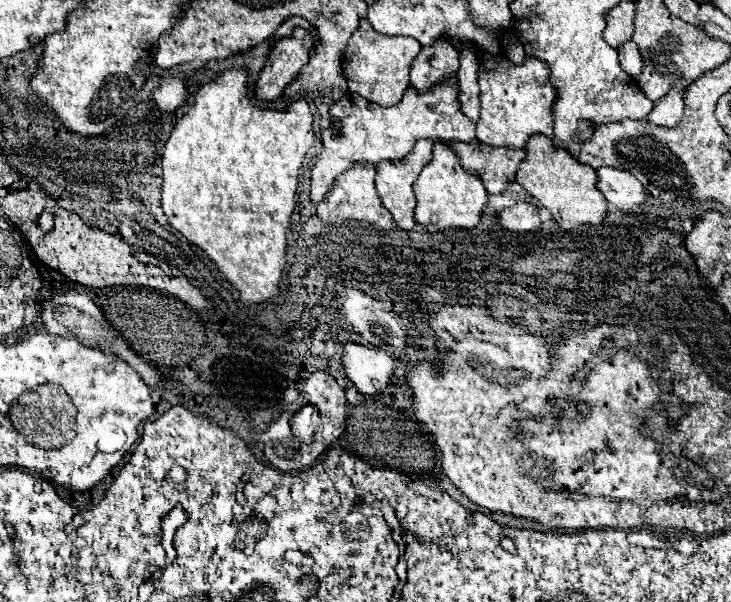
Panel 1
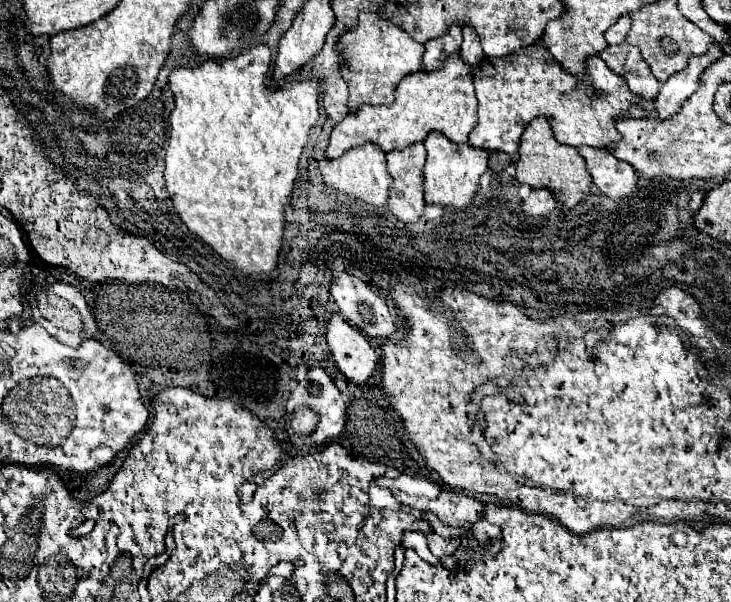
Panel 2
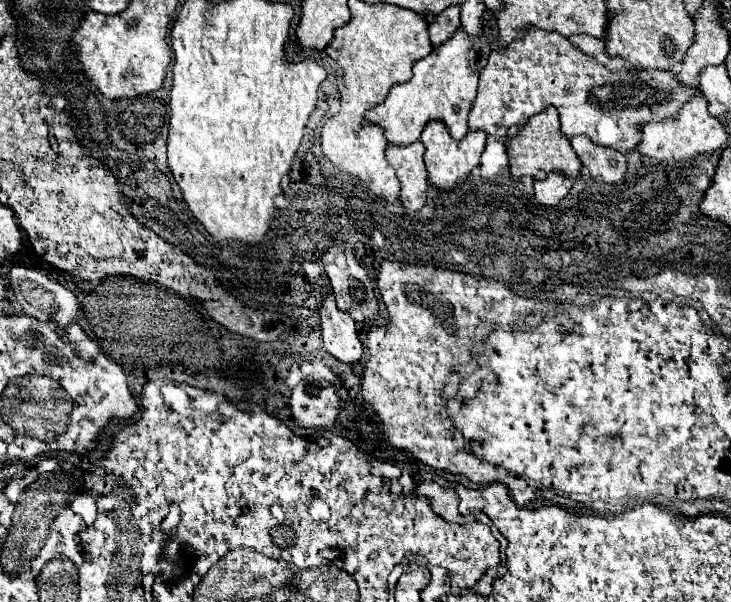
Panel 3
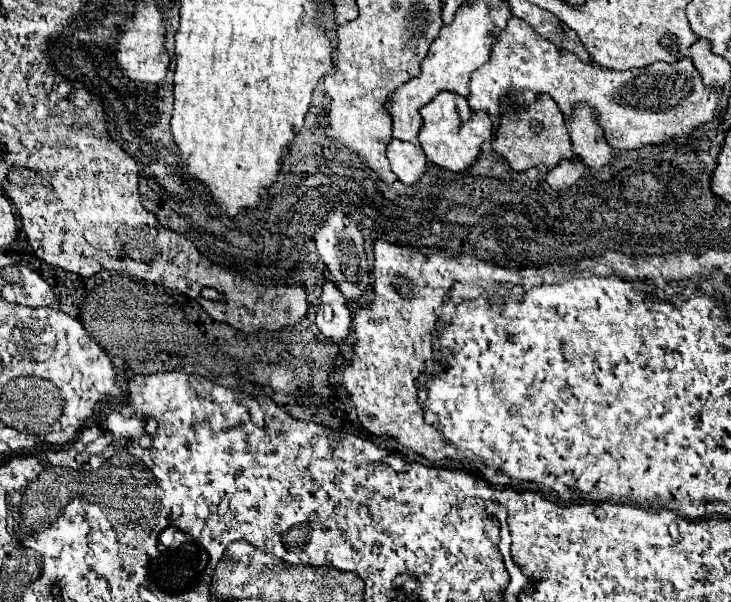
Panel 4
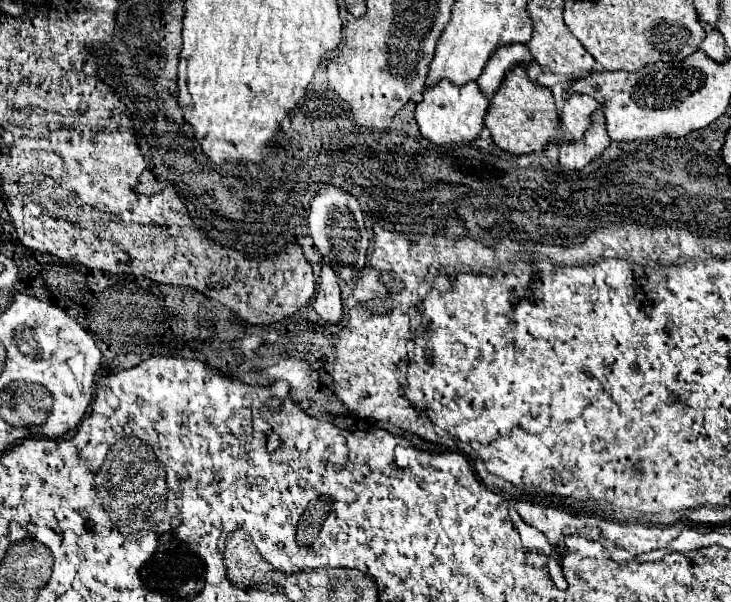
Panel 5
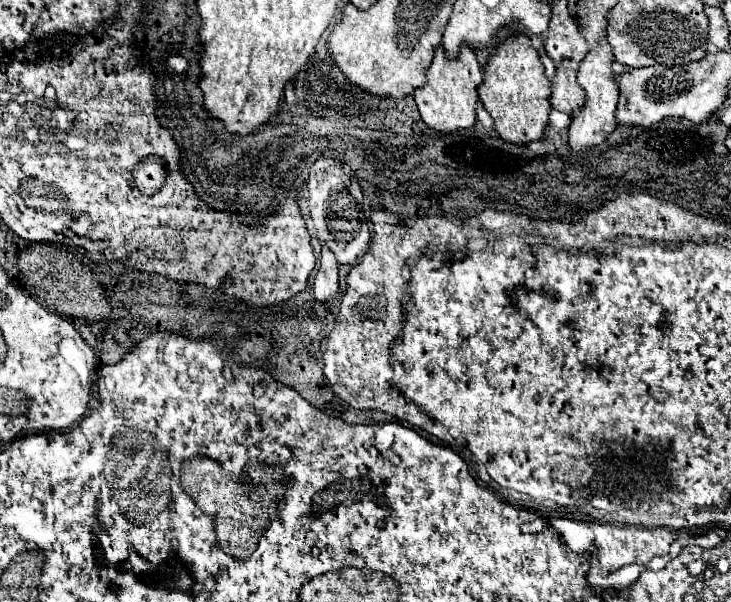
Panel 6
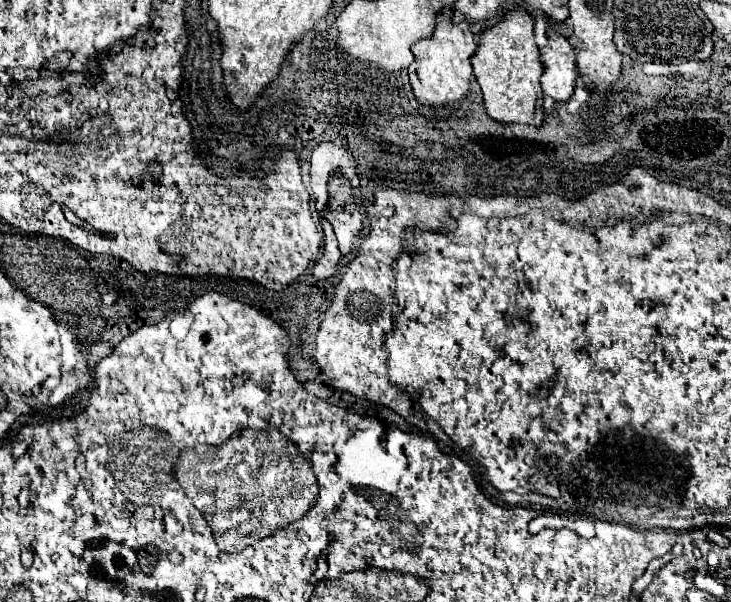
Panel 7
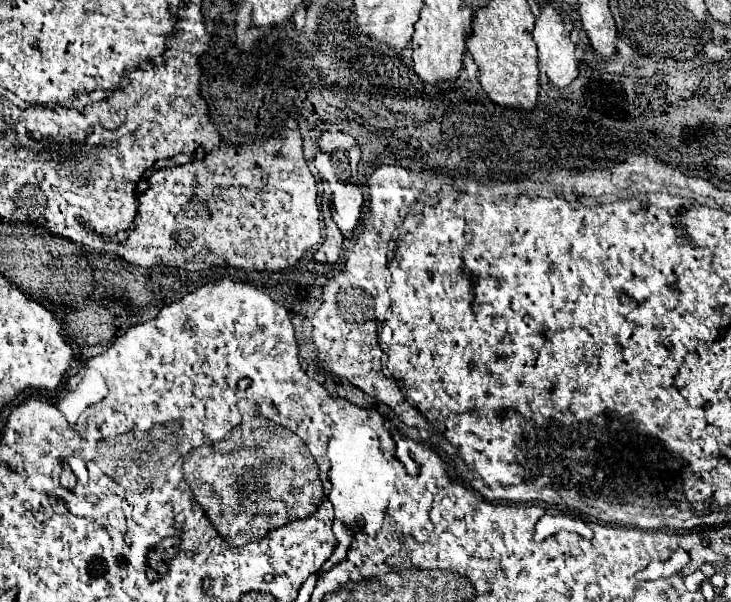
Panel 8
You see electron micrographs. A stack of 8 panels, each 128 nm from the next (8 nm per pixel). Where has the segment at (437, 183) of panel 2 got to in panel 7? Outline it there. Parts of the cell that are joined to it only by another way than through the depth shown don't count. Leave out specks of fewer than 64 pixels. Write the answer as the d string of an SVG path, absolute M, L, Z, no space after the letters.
M442 8L436 16L436 26L430 38L424 38L414 44L414 64L410 64L410 84L420 100L420 104L426 106L438 106L438 104L454 104L464 98L470 86L472 76L472 64L470 56L476 52L476 36L470 30L470 22L462 20L454 24L454 8Z

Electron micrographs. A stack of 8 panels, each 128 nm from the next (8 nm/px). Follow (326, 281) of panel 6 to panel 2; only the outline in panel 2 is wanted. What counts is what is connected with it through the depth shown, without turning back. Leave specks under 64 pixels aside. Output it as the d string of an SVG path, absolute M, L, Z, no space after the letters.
M340 314L330 316L326 342L332 350L336 366L348 380L364 384L374 374L378 354L372 350L362 332L340 318Z

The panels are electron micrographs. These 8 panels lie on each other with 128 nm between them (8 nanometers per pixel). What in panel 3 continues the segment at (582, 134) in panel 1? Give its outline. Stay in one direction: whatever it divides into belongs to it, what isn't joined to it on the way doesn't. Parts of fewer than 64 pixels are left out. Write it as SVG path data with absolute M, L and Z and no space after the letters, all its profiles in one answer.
M530 28L522 38L512 40L504 50L494 50L488 58L486 68L480 72L478 96L472 102L468 116L470 130L484 130L488 136L498 134L498 140L508 138L508 128L524 126L526 120L542 112L546 106L554 106L562 120L562 134L572 138L576 134L586 134L592 142L614 148L618 152L634 150L642 140L642 124L662 122L666 118L676 118L680 108L698 96L700 90L684 86L678 82L676 72L670 70L618 70L610 72L594 58L576 50L570 40L558 32L546 32L540 28Z

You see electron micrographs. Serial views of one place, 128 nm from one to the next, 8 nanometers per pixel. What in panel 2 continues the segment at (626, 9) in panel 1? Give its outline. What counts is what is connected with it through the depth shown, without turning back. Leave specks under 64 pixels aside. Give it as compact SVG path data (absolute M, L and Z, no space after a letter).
M624 16L624 18L620 18L612 28L606 30L604 38L606 38L608 44L622 44L622 42L626 40L628 30L630 30L630 16Z

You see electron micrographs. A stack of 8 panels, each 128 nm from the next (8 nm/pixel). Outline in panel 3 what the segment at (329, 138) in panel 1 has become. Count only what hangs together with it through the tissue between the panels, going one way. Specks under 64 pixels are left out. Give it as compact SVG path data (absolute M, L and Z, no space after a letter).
M486 8L482 14L482 32L478 36L470 36L464 28L458 28L450 40L418 60L414 64L414 76L404 84L392 86L386 100L366 112L366 120L382 126L390 144L418 142L428 120L442 120L448 124L452 138L464 138L468 132L468 112L476 96L478 74L486 66L492 52L490 44L496 40L496 34L498 26L494 14Z

